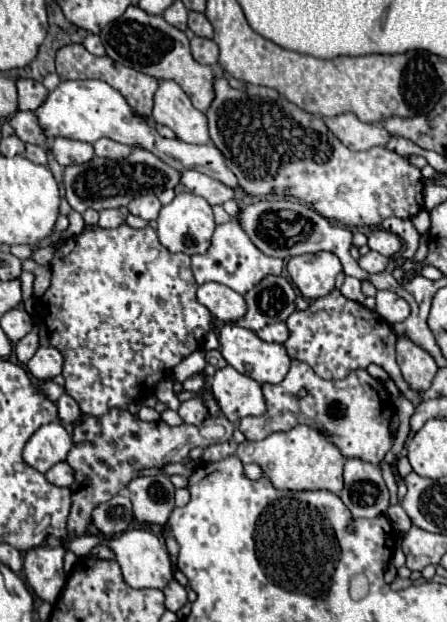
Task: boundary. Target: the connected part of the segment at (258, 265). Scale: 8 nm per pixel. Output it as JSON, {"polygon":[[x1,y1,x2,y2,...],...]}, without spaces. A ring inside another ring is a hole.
{"polygon":[[231,219,229,223,217,225,209,249,205,253,201,253,201,255,193,255,191,265,193,265,195,281,199,285,203,285,207,281,215,281,215,283,227,285,227,287,235,289,237,293,245,295,245,291,255,287,267,275,281,275,281,271,285,267,285,261,263,255,251,243,251,239,245,235,245,231,241,231,241,225,237,223,237,219]]}

